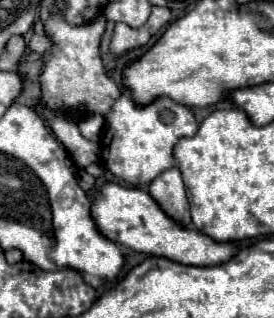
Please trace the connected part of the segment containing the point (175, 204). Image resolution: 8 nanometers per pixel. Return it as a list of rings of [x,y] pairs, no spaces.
[[[169,168],[163,174],[159,174],[149,184],[149,194],[159,202],[159,206],[181,226],[193,228],[191,214],[189,214],[189,200],[183,186],[183,176],[179,168]]]

